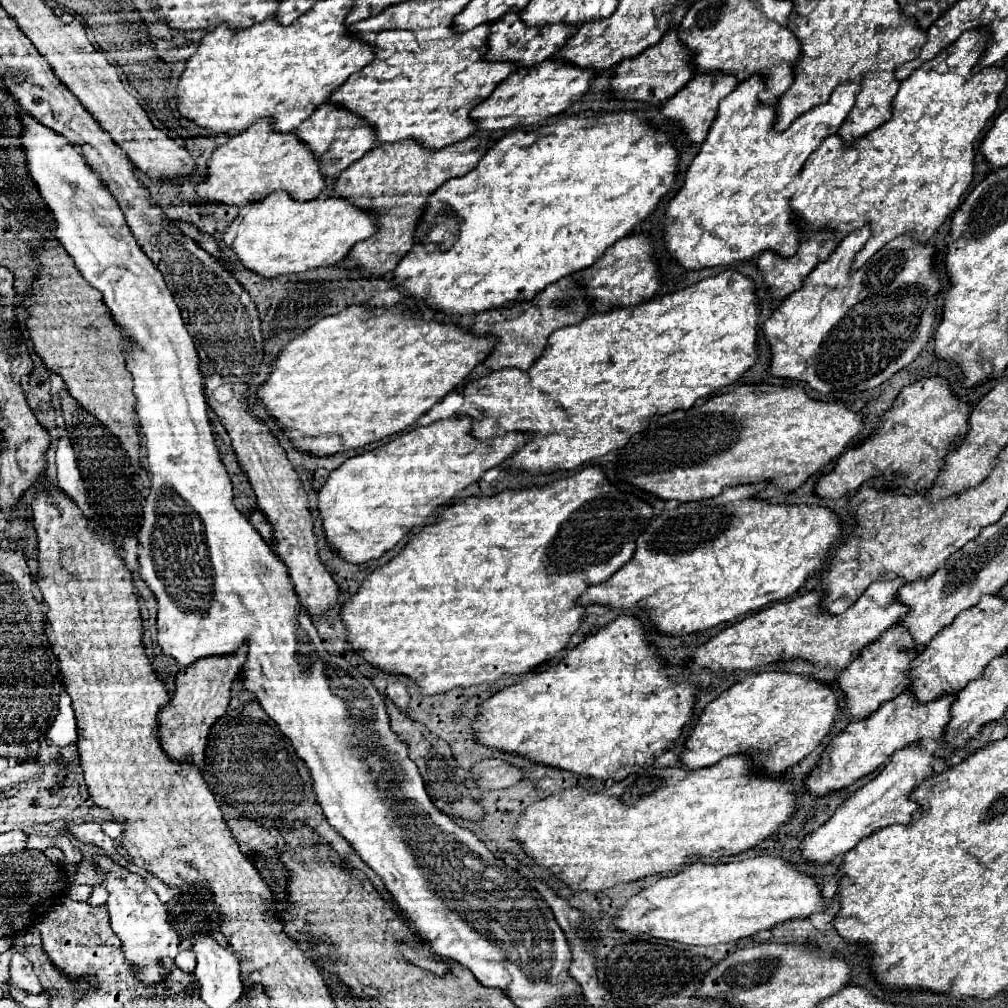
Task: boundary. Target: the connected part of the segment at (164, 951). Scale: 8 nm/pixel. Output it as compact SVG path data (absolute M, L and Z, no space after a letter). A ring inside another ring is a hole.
M95 854L91 864L97 870L97 874L103 876L101 886L109 890L107 910L111 916L111 928L123 944L127 962L139 966L137 978L143 980L145 984L155 984L159 980L165 980L167 972L159 966L161 958L163 956L175 958L179 952L179 942L181 942L173 922L169 920L171 914L167 906L157 898L157 894L147 886L147 882L141 876L131 874L125 866L117 864L107 854Z

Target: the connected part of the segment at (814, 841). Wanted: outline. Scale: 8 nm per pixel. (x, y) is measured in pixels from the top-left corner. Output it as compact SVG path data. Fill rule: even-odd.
M915 742L891 756L891 762L885 764L885 768L871 780L867 782L861 790L857 790L851 798L847 798L835 814L829 818L827 824L819 826L815 832L811 832L803 842L801 842L801 854L803 858L825 864L831 862L837 856L847 854L857 846L859 840L867 838L879 828L891 826L891 824L907 824L911 822L911 816L919 810L917 802L911 800L911 792L915 786L933 776L933 766L931 762L937 760L935 754L931 754L921 742Z

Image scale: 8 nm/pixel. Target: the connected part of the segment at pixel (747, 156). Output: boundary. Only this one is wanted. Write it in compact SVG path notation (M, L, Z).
M749 76L723 98L699 154L685 172L683 188L665 210L663 234L673 258L689 270L699 270L735 264L765 250L793 256L801 244L801 222L789 204L795 194L791 184L823 138L841 128L861 82L863 78L855 78L839 84L829 102L805 112L783 132L775 130L777 104L763 104L757 98L765 92L763 76Z

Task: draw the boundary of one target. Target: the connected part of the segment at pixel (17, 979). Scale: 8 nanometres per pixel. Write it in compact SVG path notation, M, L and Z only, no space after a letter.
M16 953L10 961L11 980L9 984L21 988L29 994L41 994L43 988L34 974L31 962L22 954Z

